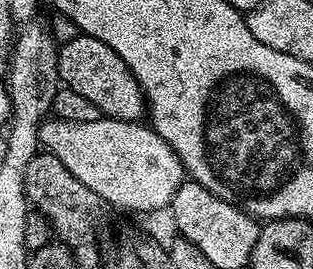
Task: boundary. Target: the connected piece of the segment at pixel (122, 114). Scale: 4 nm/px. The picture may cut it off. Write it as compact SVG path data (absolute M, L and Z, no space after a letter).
M78 35L71 42L60 44L58 53L60 82L66 88L77 91L77 95L89 99L102 116L112 117L115 121L139 121L144 116L145 98L144 95L137 95L139 84L133 83L134 76L125 71L123 61L117 61L107 47L101 47L101 39Z

